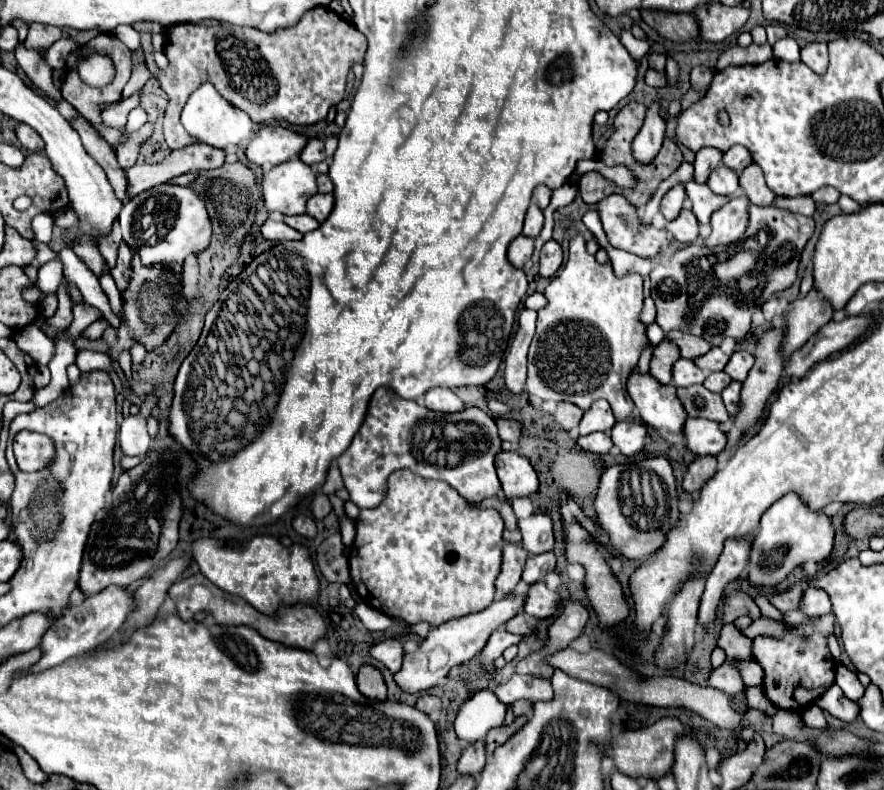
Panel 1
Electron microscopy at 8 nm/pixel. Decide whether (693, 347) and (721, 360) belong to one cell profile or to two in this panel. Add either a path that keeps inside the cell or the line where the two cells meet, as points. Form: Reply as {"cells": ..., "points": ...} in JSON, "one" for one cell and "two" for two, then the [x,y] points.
{"cells":"two","points":[[694,360],[697,359],[699,356],[705,355],[708,351],[710,351],[711,346]]}

